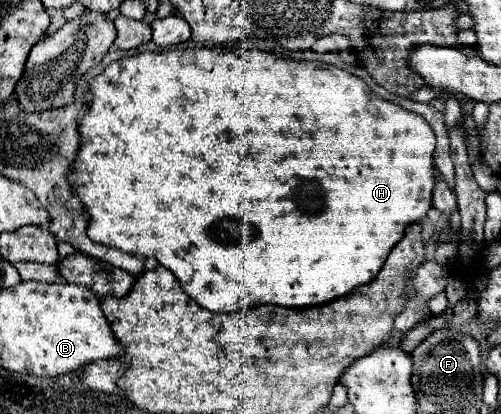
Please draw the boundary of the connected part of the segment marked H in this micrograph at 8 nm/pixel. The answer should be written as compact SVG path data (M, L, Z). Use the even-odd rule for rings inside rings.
M196 46L141 52L109 64L91 80L91 92L93 100L89 112L79 124L81 148L73 162L77 172L71 178L71 186L89 214L89 238L121 252L157 258L179 278L181 288L199 306L211 312L245 312L259 304L307 308L337 300L357 286L369 284L381 270L391 248L405 236L405 228L419 224L433 206L433 188L437 182L433 174L435 134L429 124L423 116L371 94L361 78L333 64L281 60L256 47L222 50L221 47Z

